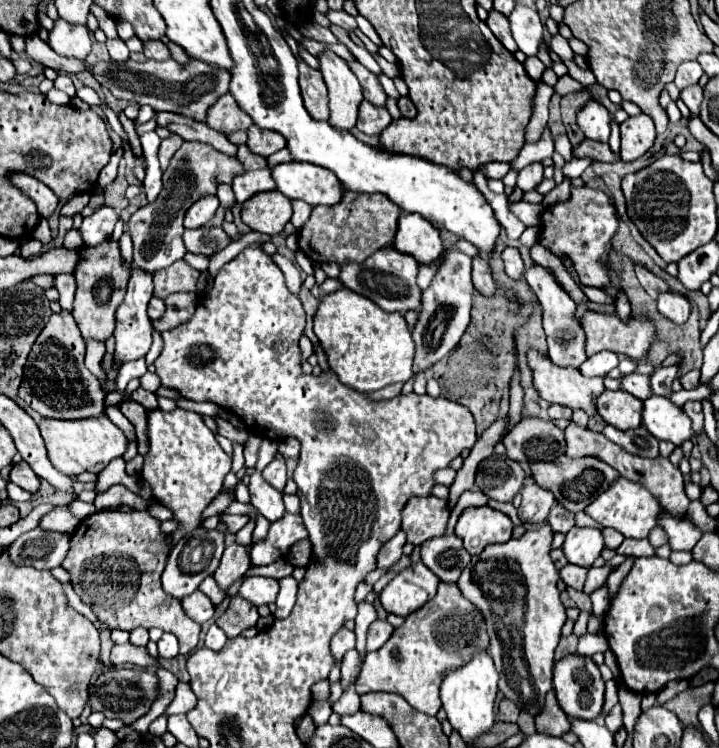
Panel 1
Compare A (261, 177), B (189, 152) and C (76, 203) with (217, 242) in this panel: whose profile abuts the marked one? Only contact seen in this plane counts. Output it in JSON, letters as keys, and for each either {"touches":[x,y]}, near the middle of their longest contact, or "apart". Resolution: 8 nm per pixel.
{"A":"apart","B":{"touches":[183,240]},"C":"apart"}

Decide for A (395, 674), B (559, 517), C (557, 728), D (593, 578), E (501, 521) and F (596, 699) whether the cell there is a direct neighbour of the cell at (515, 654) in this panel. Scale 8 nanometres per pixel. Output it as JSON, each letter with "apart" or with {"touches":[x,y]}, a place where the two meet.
{"A":{"touches":[477,609]},"B":{"touches":[550,526]},"C":{"touches":[544,702]},"D":"apart","E":{"touches":[491,544]},"F":{"touches":[552,677]}}

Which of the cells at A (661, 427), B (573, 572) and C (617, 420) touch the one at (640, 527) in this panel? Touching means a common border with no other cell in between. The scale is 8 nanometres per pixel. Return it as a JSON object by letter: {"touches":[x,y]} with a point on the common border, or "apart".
{"A":"apart","B":"apart","C":"apart"}

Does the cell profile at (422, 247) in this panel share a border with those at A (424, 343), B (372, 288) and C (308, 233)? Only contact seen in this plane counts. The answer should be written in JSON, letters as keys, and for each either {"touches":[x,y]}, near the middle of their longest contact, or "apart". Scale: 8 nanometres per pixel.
{"A":{"touches":[443,260]},"B":{"touches":[408,254]},"C":{"touches":[397,228]}}

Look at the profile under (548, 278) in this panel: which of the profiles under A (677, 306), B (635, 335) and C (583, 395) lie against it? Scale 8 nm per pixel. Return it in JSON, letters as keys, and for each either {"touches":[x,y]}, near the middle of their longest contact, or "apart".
{"A":"apart","B":{"touches":[584,339]},"C":{"touches":[560,365]}}

